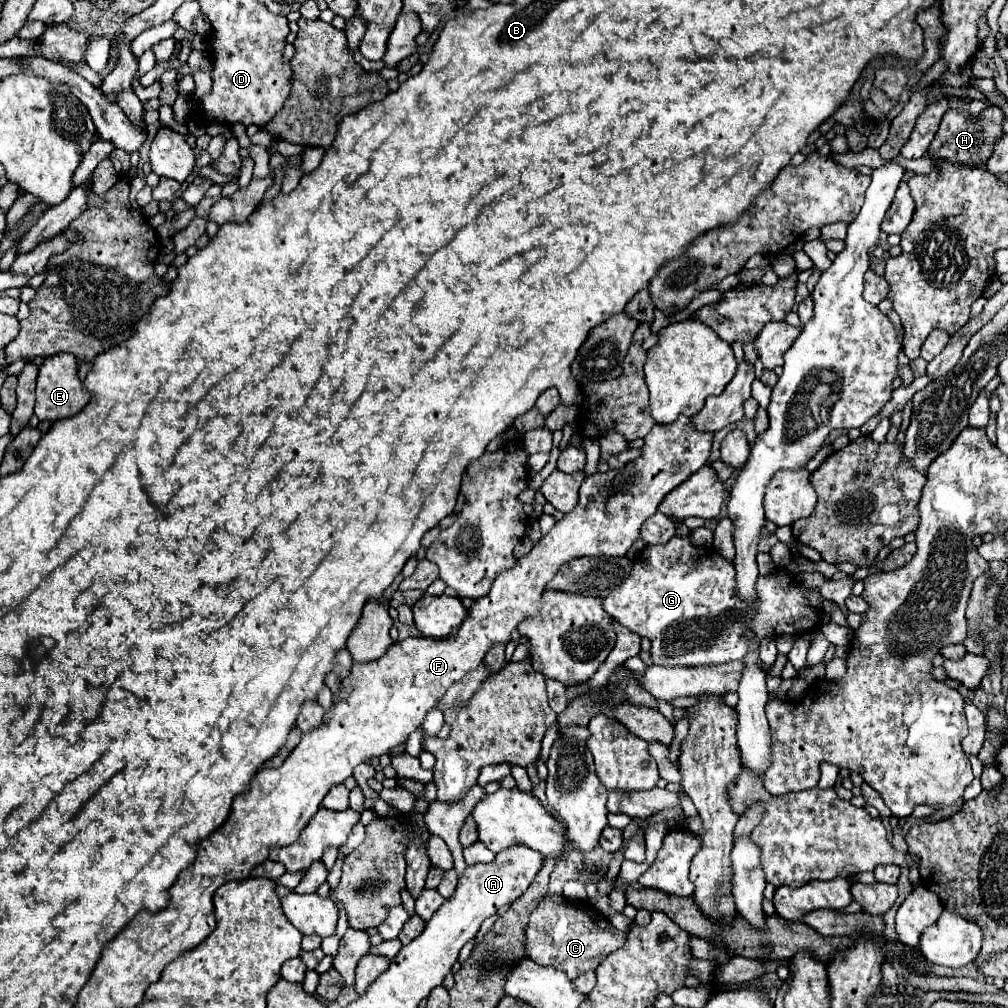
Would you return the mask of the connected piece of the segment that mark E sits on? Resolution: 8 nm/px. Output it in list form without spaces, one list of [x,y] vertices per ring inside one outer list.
[[[54,354],[44,360],[38,374],[38,386],[36,386],[36,416],[40,420],[58,420],[58,418],[70,418],[78,414],[88,402],[90,392],[84,388],[84,384],[78,378],[78,360],[70,354]]]

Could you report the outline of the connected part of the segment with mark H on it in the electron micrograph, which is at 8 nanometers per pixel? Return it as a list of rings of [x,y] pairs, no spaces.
[[[986,106],[976,118],[970,112],[962,110],[948,110],[940,122],[938,134],[932,140],[928,152],[930,156],[938,156],[950,162],[958,164],[970,164],[976,166],[980,162],[986,162],[990,158],[990,152],[994,150],[994,144],[998,142],[998,136],[1002,136],[1002,124],[1004,124],[1004,112],[998,106]]]

